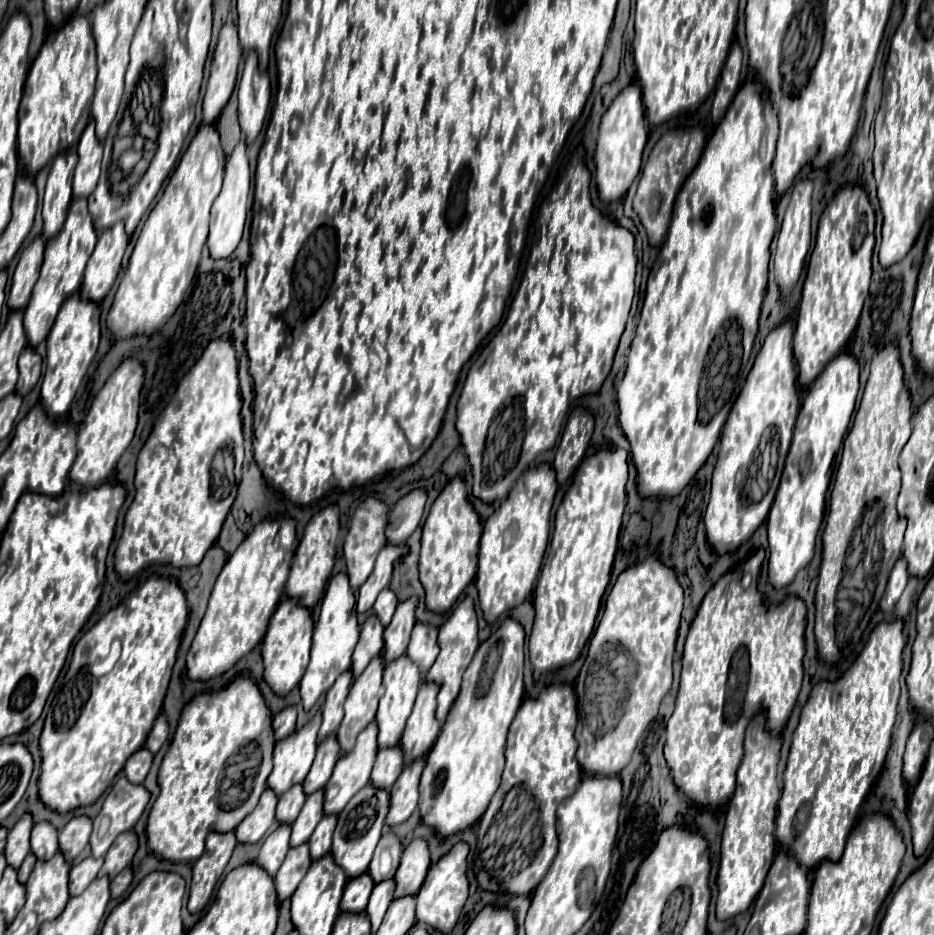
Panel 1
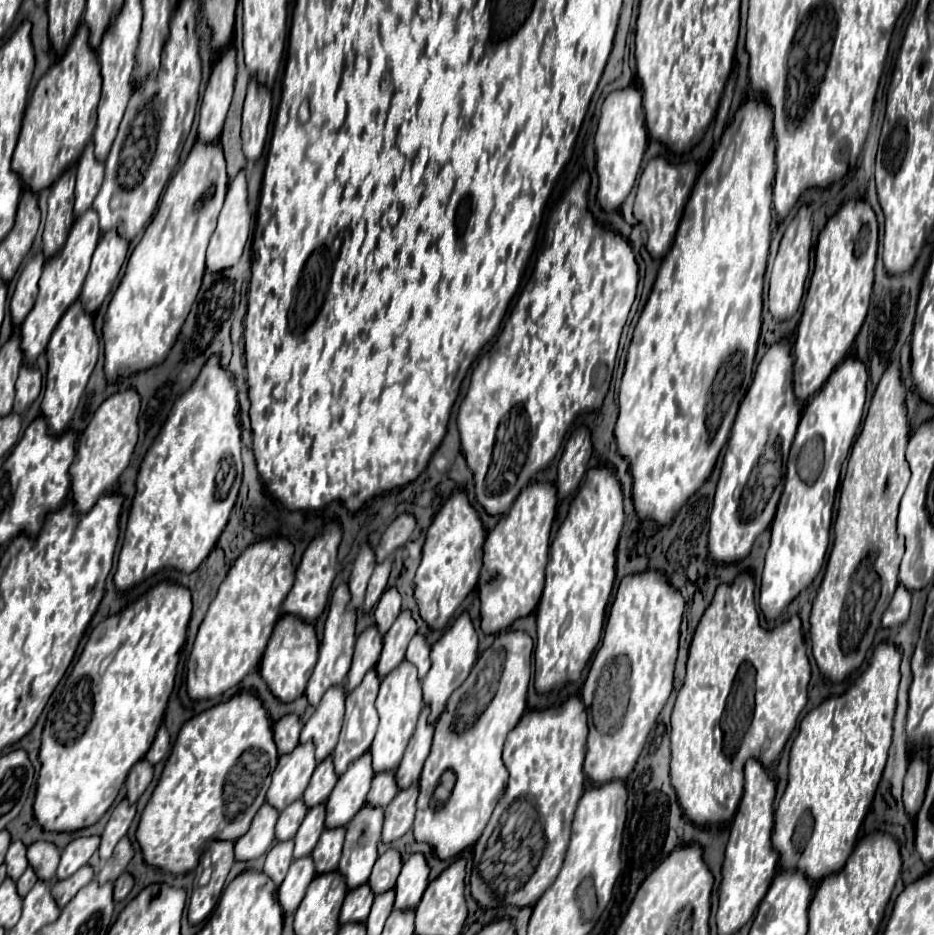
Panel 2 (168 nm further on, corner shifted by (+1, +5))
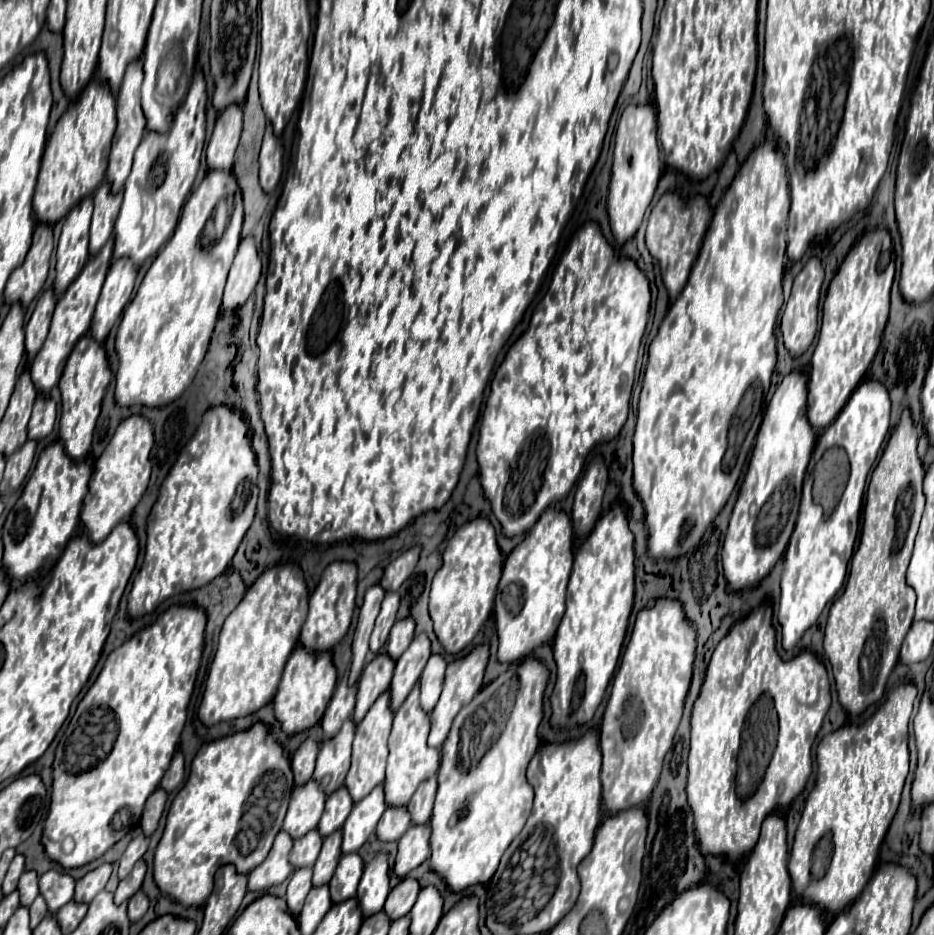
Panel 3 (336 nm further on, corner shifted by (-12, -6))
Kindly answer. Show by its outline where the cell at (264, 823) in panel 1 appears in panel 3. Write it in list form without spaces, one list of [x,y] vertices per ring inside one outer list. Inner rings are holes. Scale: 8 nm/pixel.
[[[284,830],[278,832],[278,838],[274,840],[274,846],[266,860],[248,874],[248,890],[268,890],[270,886],[282,884],[294,872],[288,862],[292,844],[294,842],[290,834],[286,834]]]

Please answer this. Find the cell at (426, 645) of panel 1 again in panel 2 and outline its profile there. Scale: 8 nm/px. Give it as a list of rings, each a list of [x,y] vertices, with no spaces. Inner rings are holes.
[[[415,633],[409,647],[407,647],[407,661],[413,663],[417,669],[419,669],[419,677],[423,679],[431,667],[431,661],[429,661],[429,643],[425,639],[425,635],[421,633]]]

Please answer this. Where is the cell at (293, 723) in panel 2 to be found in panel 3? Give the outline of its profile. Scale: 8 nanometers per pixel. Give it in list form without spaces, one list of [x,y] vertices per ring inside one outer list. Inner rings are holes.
[[[312,738],[302,742],[302,746],[296,750],[292,758],[292,772],[296,786],[304,786],[312,778],[316,756],[318,756],[318,744]]]

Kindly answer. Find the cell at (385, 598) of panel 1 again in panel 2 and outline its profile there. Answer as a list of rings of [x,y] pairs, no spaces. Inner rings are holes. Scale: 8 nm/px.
[[[389,587],[381,595],[381,599],[379,599],[377,607],[375,607],[375,623],[379,625],[381,635],[385,635],[389,631],[389,627],[393,625],[393,621],[399,615],[399,611],[401,611],[401,595],[397,593],[397,589]]]

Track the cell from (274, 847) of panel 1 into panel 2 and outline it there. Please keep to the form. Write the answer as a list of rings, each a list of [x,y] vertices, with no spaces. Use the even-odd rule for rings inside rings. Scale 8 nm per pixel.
[[[277,841],[265,855],[263,873],[275,881],[275,885],[281,885],[281,879],[285,877],[285,871],[289,869],[289,863],[293,861],[293,841]]]

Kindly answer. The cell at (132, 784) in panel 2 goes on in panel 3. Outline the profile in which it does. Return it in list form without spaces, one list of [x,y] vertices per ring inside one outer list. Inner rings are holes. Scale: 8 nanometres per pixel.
[[[158,788],[150,798],[148,798],[148,802],[146,802],[146,810],[144,810],[144,814],[142,814],[142,830],[144,830],[144,834],[150,838],[154,832],[156,832],[156,828],[158,828],[158,822],[160,822],[160,818],[162,818],[162,814],[164,814],[164,808],[166,808],[166,800],[168,800],[168,794],[162,790],[162,788]]]

